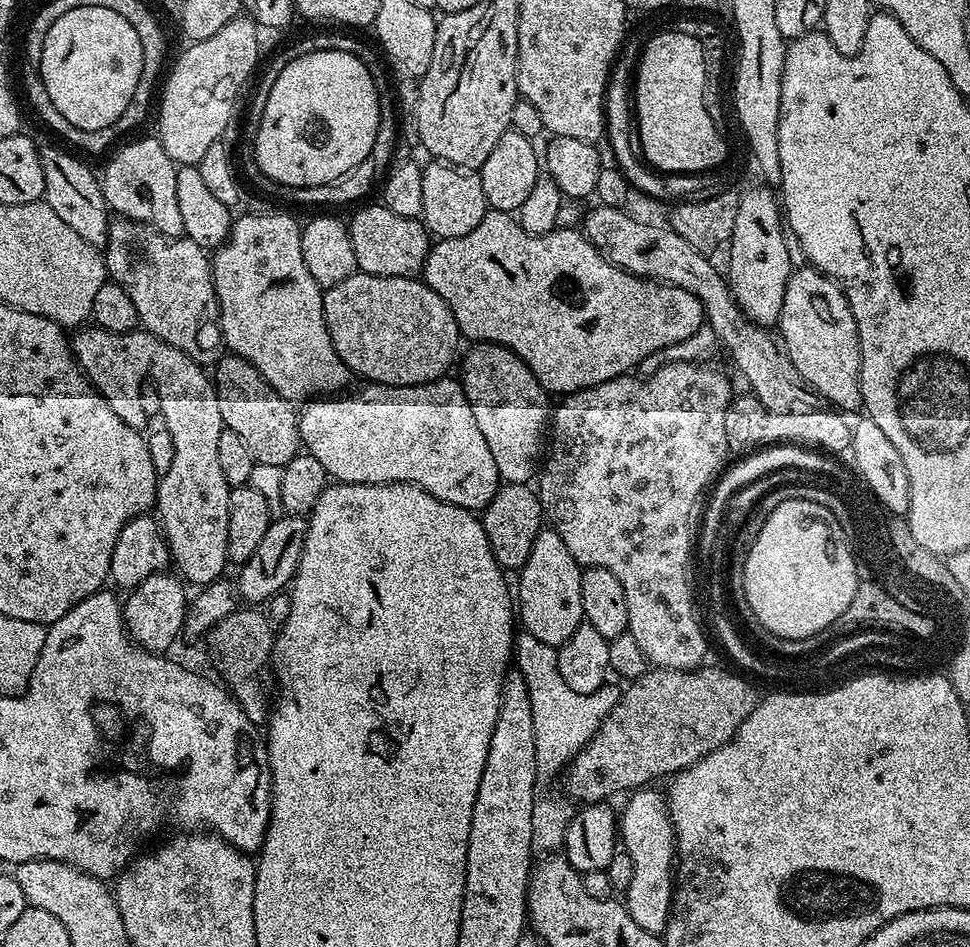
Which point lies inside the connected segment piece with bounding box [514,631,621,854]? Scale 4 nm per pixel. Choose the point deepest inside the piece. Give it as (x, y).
(564, 721)

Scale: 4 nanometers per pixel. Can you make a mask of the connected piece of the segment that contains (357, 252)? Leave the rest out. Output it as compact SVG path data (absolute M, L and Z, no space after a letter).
M382 202L367 204L360 206L365 208L357 207L352 220L347 221L357 269L375 276L419 277L423 273L430 247L428 229L419 219L411 220L402 218L402 214L394 214L394 210L390 210Z

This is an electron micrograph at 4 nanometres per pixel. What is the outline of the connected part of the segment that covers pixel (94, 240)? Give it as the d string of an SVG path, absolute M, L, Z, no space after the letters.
M41 145L39 149L44 176L44 202L83 241L102 248L108 241L112 214L97 173L95 176L80 159L56 146Z

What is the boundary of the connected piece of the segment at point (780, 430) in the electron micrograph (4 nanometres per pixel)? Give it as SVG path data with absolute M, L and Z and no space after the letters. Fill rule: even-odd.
M745 394L737 395L726 410L726 438L729 453L732 454L748 454L771 445L807 446L824 454L847 453L852 446L852 424L847 415L836 410L806 414L774 414L766 410L755 396Z

